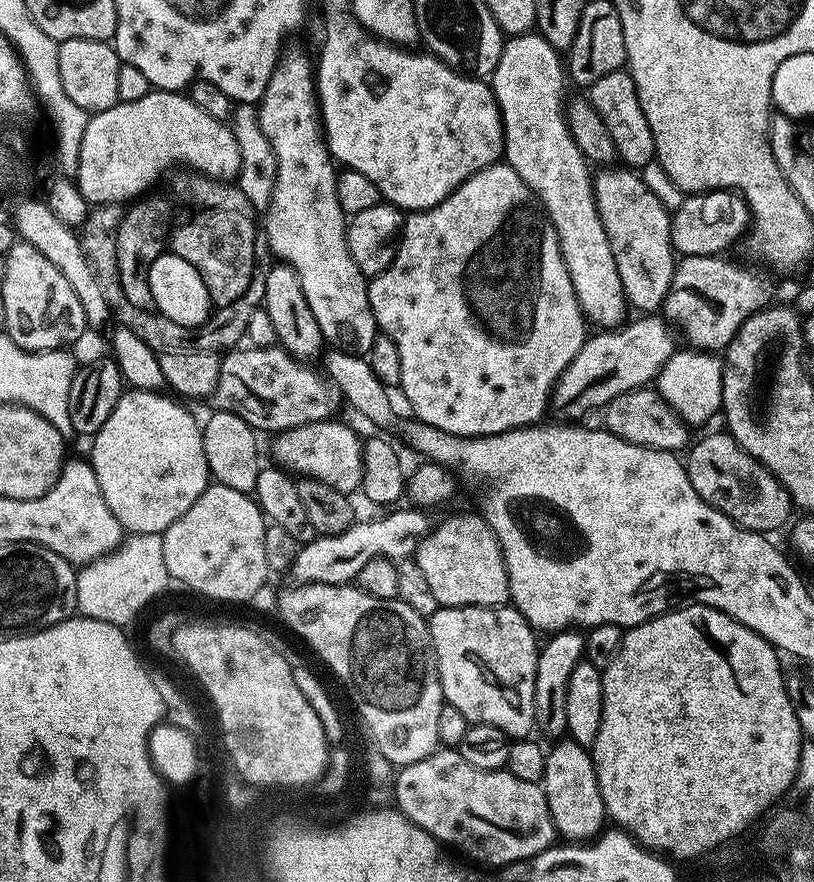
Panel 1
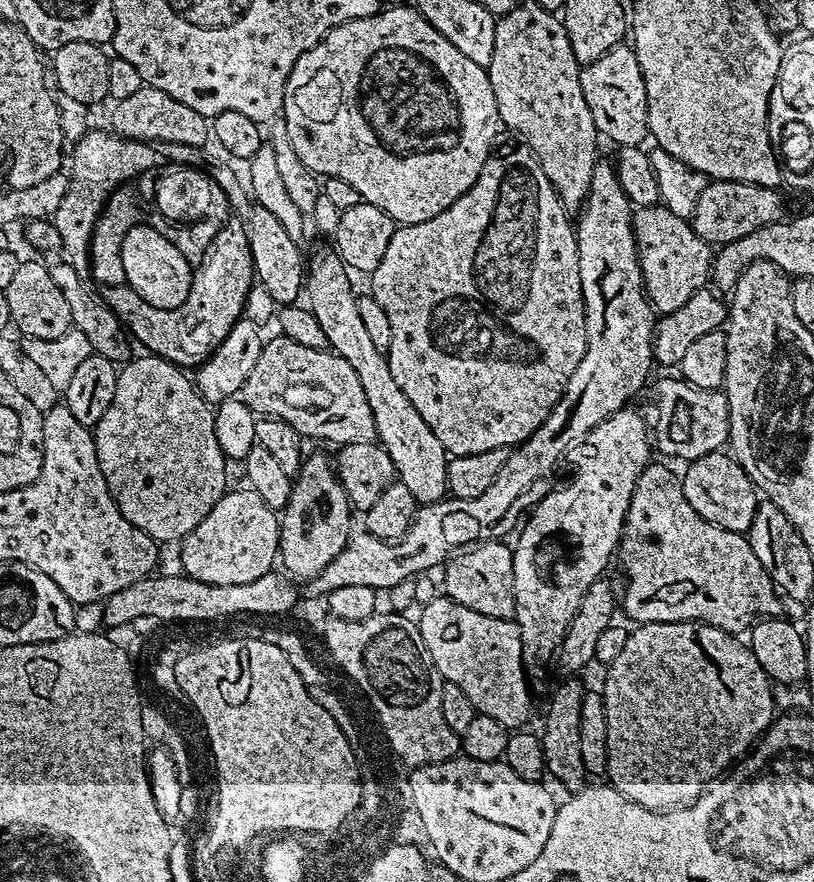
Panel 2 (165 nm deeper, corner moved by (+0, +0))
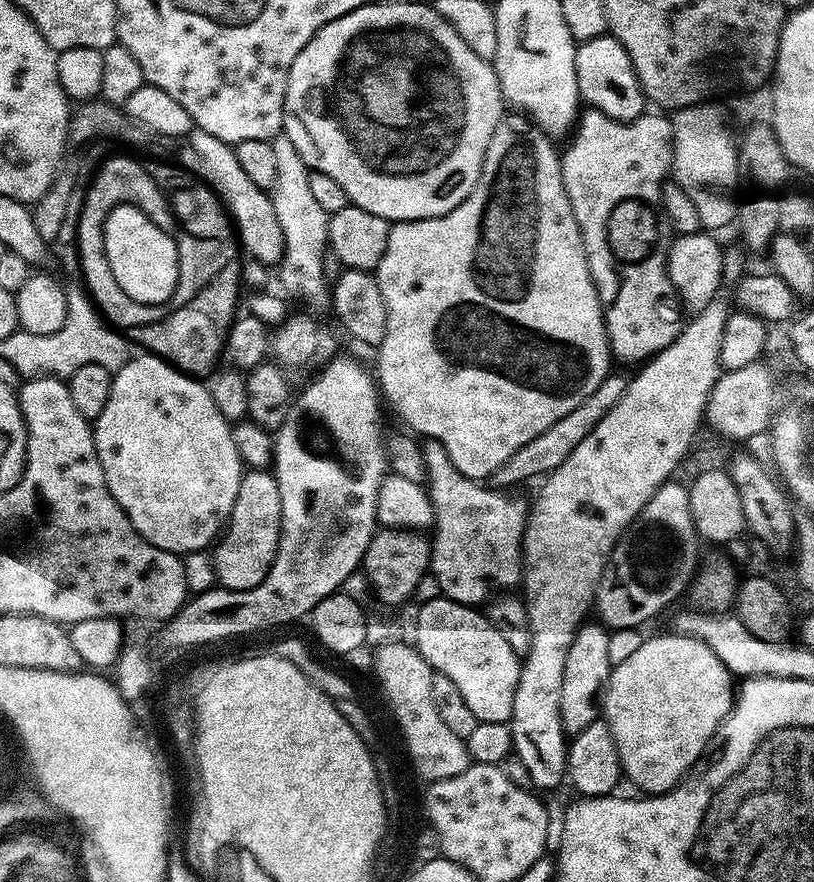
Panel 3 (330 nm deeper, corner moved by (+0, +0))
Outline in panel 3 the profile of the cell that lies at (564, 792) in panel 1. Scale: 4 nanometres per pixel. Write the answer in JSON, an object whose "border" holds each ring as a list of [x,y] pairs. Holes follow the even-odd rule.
{"border":[[[585,622],[570,642],[570,654],[566,654],[566,670],[562,674],[562,726],[569,737],[574,737],[590,726],[602,712],[602,697],[608,687],[613,670],[610,662],[609,629],[599,622]]]}

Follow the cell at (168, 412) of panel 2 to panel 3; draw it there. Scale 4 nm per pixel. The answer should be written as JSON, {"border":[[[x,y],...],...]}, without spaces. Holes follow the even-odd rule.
{"border":[[[133,355],[131,362],[122,366],[122,370],[118,370],[113,375],[110,399],[106,401],[102,414],[95,420],[92,434],[96,443],[98,462],[102,466],[102,474],[106,474],[106,486],[118,502],[118,506],[122,506],[122,510],[130,518],[134,530],[138,530],[138,534],[142,534],[142,538],[146,538],[146,542],[150,542],[167,552],[177,554],[203,552],[209,547],[208,543],[211,545],[221,535],[222,529],[232,519],[234,502],[238,498],[240,483],[246,471],[245,465],[238,454],[238,449],[234,447],[232,424],[222,416],[221,411],[215,406],[211,391],[207,387],[203,388],[199,382],[201,381],[195,375],[189,375],[177,367],[173,367],[167,360],[163,360],[157,355]]]}

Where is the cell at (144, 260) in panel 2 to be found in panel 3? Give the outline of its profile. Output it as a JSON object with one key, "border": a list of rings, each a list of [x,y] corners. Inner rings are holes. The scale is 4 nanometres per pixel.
{"border":[[[135,203],[119,204],[105,222],[106,257],[119,285],[131,298],[140,303],[164,306],[169,303],[180,281],[180,255],[176,241],[163,232],[155,219],[143,212]]]}

